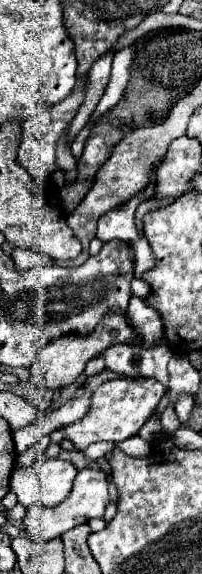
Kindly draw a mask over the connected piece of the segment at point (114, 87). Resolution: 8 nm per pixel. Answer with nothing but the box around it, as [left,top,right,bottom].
[88,42,136,124]

